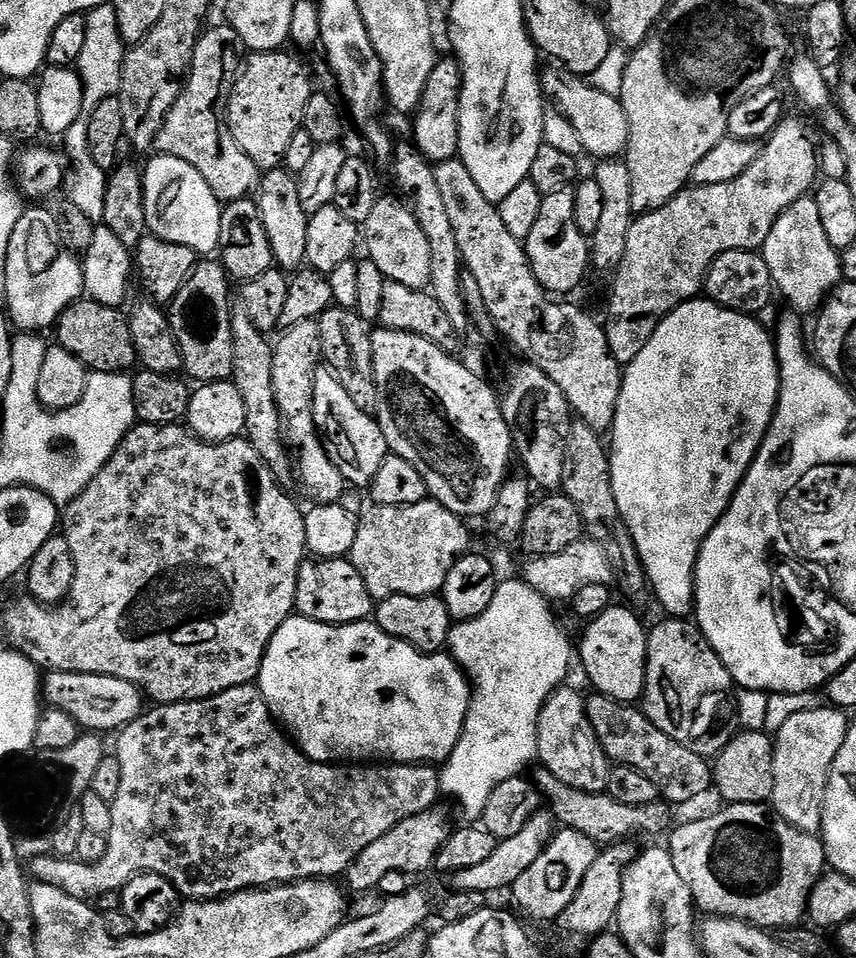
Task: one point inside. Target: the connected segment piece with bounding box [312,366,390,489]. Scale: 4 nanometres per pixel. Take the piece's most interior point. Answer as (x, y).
(354, 441)

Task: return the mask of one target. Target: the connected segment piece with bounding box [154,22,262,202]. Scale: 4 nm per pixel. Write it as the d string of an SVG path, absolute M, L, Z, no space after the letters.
M220 22L217 28L210 28L201 31L200 39L196 41L192 66L188 69L184 88L178 94L178 102L174 102L170 114L166 114L166 122L162 126L162 130L158 130L154 148L161 156L173 156L182 158L182 162L190 162L190 166L194 166L194 170L198 170L198 174L202 174L202 178L206 178L206 186L210 186L210 190L214 190L214 194L221 202L231 202L251 197L259 185L262 173L254 166L254 162L250 162L250 158L246 158L246 154L242 154L242 146L238 146L238 142L234 142L234 134L230 134L228 129L226 115L230 91L228 52L241 51L240 39L227 22Z

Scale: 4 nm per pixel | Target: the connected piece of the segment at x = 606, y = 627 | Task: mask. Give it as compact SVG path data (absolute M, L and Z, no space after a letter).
M613 606L607 608L598 618L587 621L584 637L578 640L578 660L584 663L584 672L588 680L593 684L595 691L602 696L608 696L617 700L620 704L635 705L644 695L644 683L646 682L646 666L648 665L648 632L646 624L639 620L628 608Z

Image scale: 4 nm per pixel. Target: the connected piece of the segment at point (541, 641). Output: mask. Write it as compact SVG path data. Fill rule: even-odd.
M523 578L501 579L490 606L486 606L478 618L459 621L448 636L447 651L468 677L472 700L468 703L458 746L454 746L450 758L439 769L440 791L460 803L460 812L468 819L465 821L479 821L486 810L486 802L490 802L490 794L494 794L502 782L521 775L525 771L523 768L537 759L538 718L542 706L567 681L564 679L572 668L572 660L574 664L573 641L571 644L567 634L560 629L552 608L553 605Z

